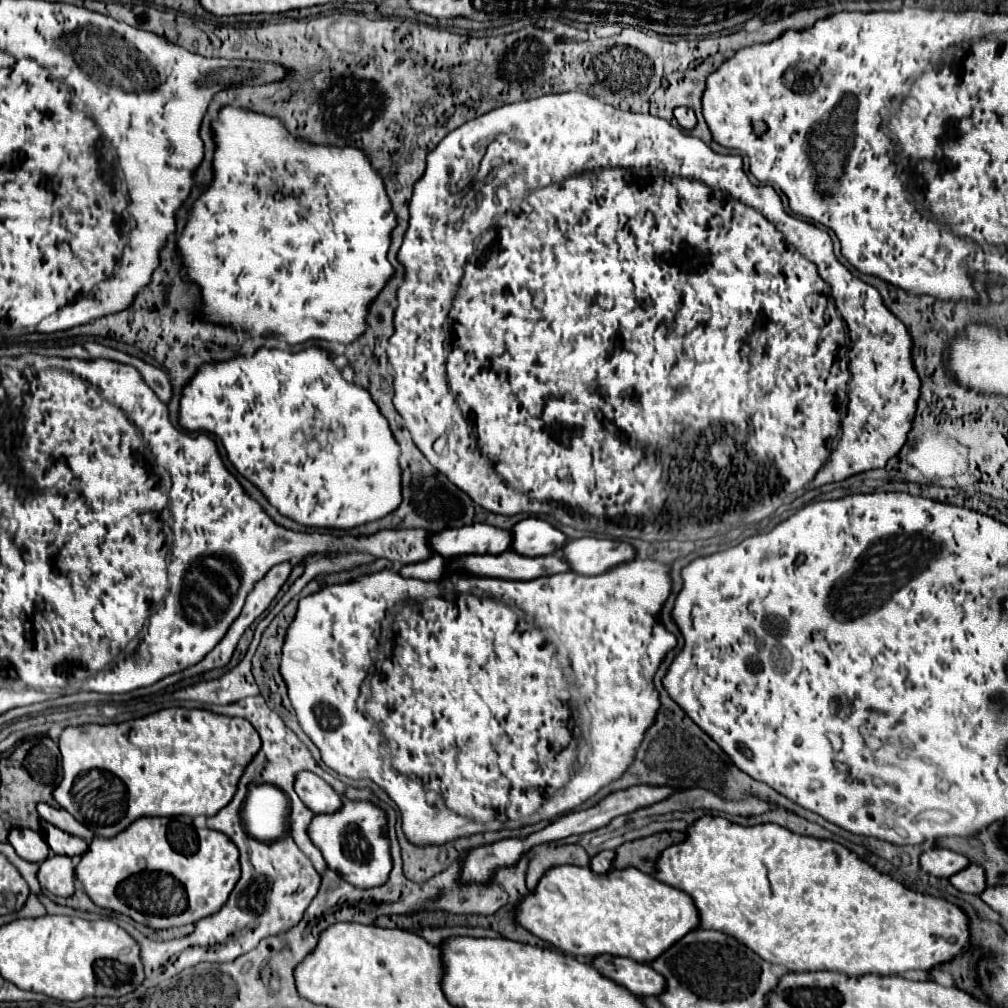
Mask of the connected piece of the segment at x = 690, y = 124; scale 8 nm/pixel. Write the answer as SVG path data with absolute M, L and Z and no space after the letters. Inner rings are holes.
M675 108L675 118L677 118L679 126L685 128L685 130L693 130L695 124L697 124L695 112L691 108Z

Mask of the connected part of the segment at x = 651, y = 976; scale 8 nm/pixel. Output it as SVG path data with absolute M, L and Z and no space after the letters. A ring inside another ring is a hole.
M601 954L593 958L593 968L603 972L605 978L611 978L617 984L625 986L635 996L657 996L665 988L661 974L657 974L649 964L635 962L631 958Z

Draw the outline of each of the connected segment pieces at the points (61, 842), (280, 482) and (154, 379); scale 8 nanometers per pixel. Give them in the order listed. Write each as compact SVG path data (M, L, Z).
M41 820L41 828L39 828L41 838L49 844L49 848L55 854L65 854L65 856L81 856L87 852L87 842L83 838L77 838L73 834L67 834L55 826L51 826L49 822Z
M261 346L255 354L251 356L237 356L237 360L227 360L225 364L205 364L193 380L183 388L181 400L179 400L179 426L189 428L189 432L209 432L217 436L223 444L228 459L241 476L245 476L249 482L253 482L267 502L279 510L281 516L295 520L301 526L315 526L315 528L337 528L337 530L351 530L361 524L369 524L373 520L379 520L381 516L387 516L389 512L397 510L397 504L401 504L401 464L399 464L399 454L401 450L397 448L397 440L393 440L393 432L389 428L389 422L381 412L377 410L377 404L373 404L373 398L369 392L353 382L347 382L339 368L333 364L331 354L323 348L311 346L299 352L285 352L277 348L265 348Z
M117 350L117 362L123 362L123 364L129 364L133 368L137 368L145 380L145 384L149 384L149 388L157 394L157 398L161 402L167 402L171 398L171 384L169 384L169 378L163 370L151 366L151 364L145 364L143 360L139 358L133 358L133 356L127 356L123 352Z

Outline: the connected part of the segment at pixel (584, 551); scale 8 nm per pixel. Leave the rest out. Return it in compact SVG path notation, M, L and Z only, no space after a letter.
M577 538L569 540L561 548L565 560L569 560L569 568L583 576L601 574L621 562L629 562L635 558L635 550L631 544L611 538Z

